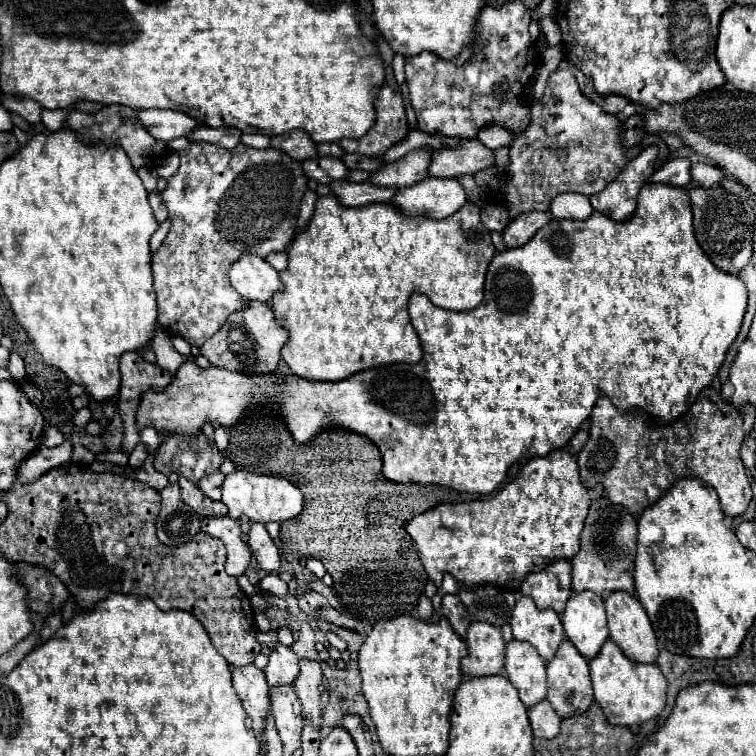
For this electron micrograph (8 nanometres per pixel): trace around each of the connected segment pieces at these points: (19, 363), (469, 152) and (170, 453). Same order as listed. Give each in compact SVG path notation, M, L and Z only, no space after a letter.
M11 353L7 369L9 369L9 373L13 375L15 381L23 381L25 379L25 363L23 363L23 359L17 353Z
M469 139L465 143L461 143L457 149L439 149L433 155L431 167L429 167L429 175L433 177L461 177L461 175L475 175L481 169L489 169L495 165L495 151L485 147L479 139Z
M197 433L195 437L167 437L159 447L153 465L159 473L179 473L197 483L203 473L217 471L221 461L223 455L217 445L209 443L205 433Z

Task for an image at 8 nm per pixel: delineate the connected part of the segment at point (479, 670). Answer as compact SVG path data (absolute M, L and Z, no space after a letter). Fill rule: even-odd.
M473 621L467 629L467 651L469 655L461 659L461 671L471 677L497 675L503 671L503 651L505 641L501 629L487 625L483 621Z

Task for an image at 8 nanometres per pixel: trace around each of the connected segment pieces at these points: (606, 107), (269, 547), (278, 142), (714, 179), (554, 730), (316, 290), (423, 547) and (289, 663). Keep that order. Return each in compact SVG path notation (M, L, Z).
M607 95L605 103L603 103L603 111L611 113L611 115L617 115L619 111L625 109L625 105L631 105L631 101L625 99L625 97L619 97L619 95Z
M251 523L249 529L249 549L255 555L259 567L267 573L273 573L279 569L279 551L273 545L273 539L269 537L263 523Z
M295 129L291 133L279 135L271 139L271 147L275 149L283 149L285 153L291 153L291 157L299 157L299 161L305 161L309 157L317 157L317 143L303 131L303 129Z
M695 163L691 165L691 179L701 187L713 187L719 185L723 179L721 169L709 165L709 163Z
M545 699L529 707L529 721L531 721L531 729L535 737L553 739L559 733L561 717L555 713L555 709Z
M325 195L317 199L315 205L315 213L311 217L311 221L307 223L307 227L303 231L299 231L289 247L287 247L287 269L279 273L281 281L283 281L283 289L279 293L275 293L269 301L269 305L273 307L275 319L279 319L281 325L287 327L289 331L289 341L283 345L281 349L281 357L283 361L289 365L289 369L303 377L303 379L311 379L311 381L341 381L347 379L353 373L359 373L363 369L371 369L377 365L387 365L387 363L417 363L421 361L421 345L419 339L415 335L415 329L411 325L411 317L407 311L409 305L409 297L411 293L425 293L431 303L443 307L443 309L451 309L451 311L467 311L477 307L483 301L483 283L485 283L485 271L489 267L489 261L495 255L495 245L491 241L491 231L487 231L479 219L479 207L473 203L465 203L461 207L461 211L453 213L451 217L445 219L429 219L429 217L411 217L405 215L397 205L393 203L371 203L371 205L363 205L363 207L345 207L341 201L337 201L337 197L333 195Z
M563 447L551 451L547 457L537 455L529 459L521 469L521 473L515 477L515 481L505 485L497 493L497 497L453 503L453 505L441 503L421 515L415 515L405 529L413 537L419 551L419 559L437 587L443 579L443 573L451 573L457 581L463 581L467 585L469 583L475 585L479 581L491 581L517 591L527 573L545 569L549 565L539 563L539 559L541 561L571 559L579 551L579 535L591 501L593 501L591 491L585 489L579 479L577 457L567 447Z
M277 643L277 647L271 649L269 663L263 671L269 685L291 685L293 677L297 677L297 655L289 647Z

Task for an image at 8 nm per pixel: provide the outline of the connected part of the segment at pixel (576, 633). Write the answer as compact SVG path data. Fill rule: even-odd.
M593 591L573 593L561 615L565 635L575 643L579 653L593 659L603 641L609 637L603 599Z

